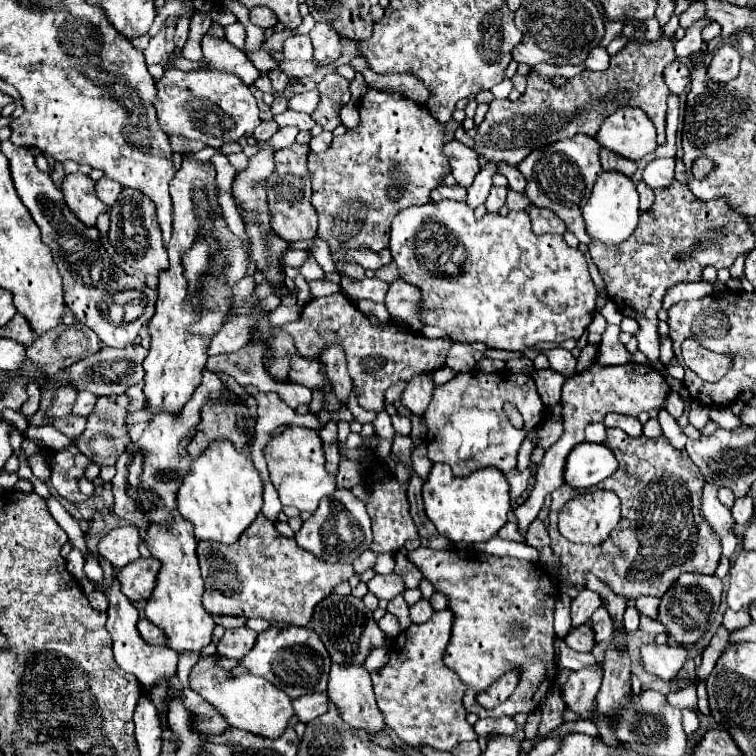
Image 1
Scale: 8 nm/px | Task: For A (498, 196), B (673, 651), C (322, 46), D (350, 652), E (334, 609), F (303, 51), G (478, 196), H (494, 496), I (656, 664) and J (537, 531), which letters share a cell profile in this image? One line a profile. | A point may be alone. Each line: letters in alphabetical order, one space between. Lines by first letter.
A
B I
C
D E
F
G
H
J

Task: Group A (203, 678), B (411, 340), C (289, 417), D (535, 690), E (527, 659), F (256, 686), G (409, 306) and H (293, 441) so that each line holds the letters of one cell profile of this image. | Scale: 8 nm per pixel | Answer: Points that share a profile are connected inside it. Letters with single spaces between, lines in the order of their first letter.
A F
B
C
D E
G
H

